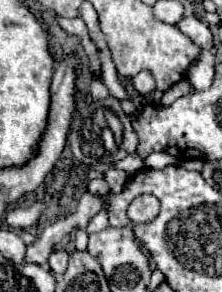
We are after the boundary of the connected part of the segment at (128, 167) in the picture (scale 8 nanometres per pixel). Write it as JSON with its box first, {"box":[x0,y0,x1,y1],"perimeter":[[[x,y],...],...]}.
{"box":[111,153,145,175],"perimeter":[[[135,153],[135,155],[127,155],[127,159],[121,159],[119,163],[111,163],[111,167],[115,167],[115,169],[123,169],[123,171],[127,171],[127,173],[131,175],[131,173],[141,171],[141,169],[145,167],[145,161]]]}

